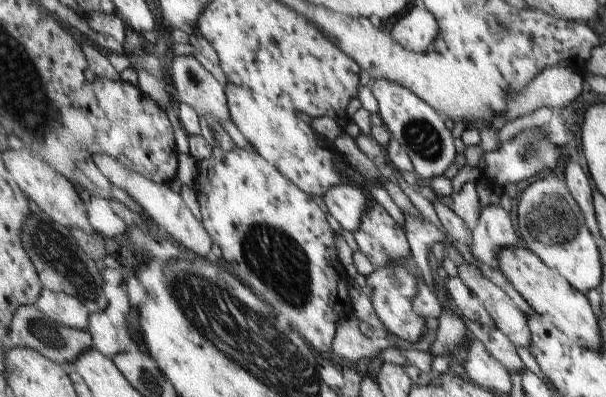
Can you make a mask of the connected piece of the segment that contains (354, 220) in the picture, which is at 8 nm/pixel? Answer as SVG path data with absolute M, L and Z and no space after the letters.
M339 184L329 188L321 202L342 228L353 233L361 225L369 200L364 190Z

